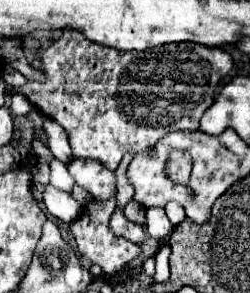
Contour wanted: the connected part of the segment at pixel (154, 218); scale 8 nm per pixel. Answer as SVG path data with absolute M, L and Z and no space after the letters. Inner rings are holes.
M163 208L147 210L147 224L145 224L145 228L147 228L149 236L155 236L159 240L165 240L173 232L173 224L165 216Z

